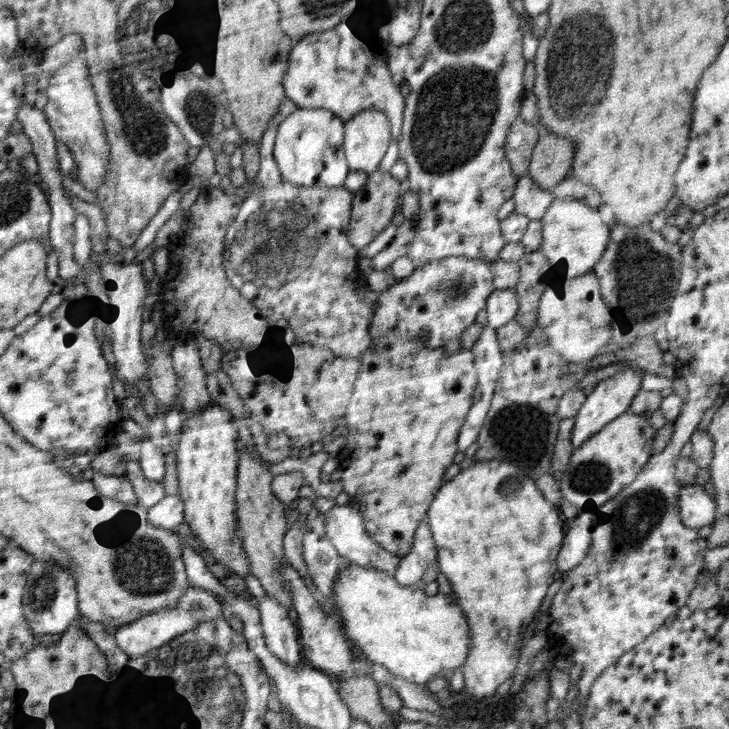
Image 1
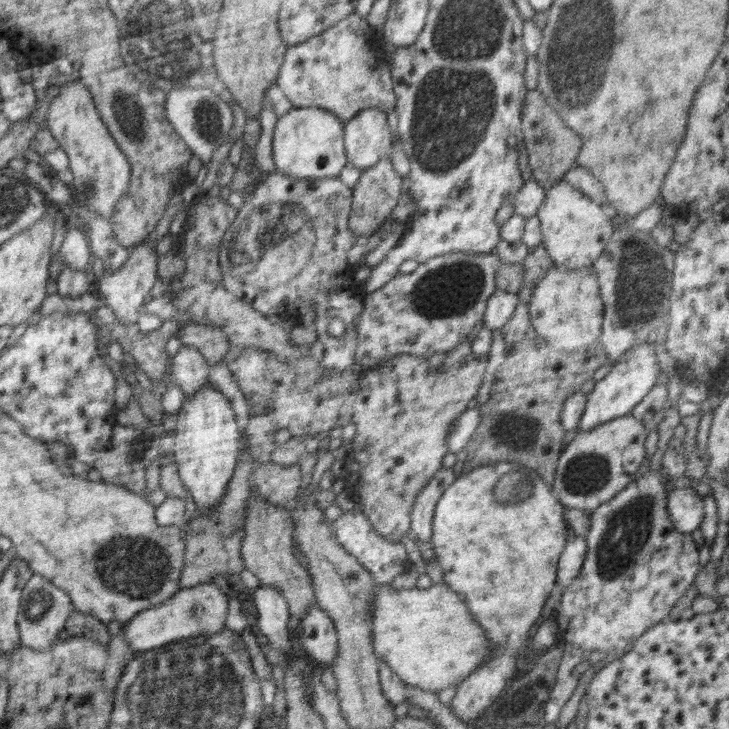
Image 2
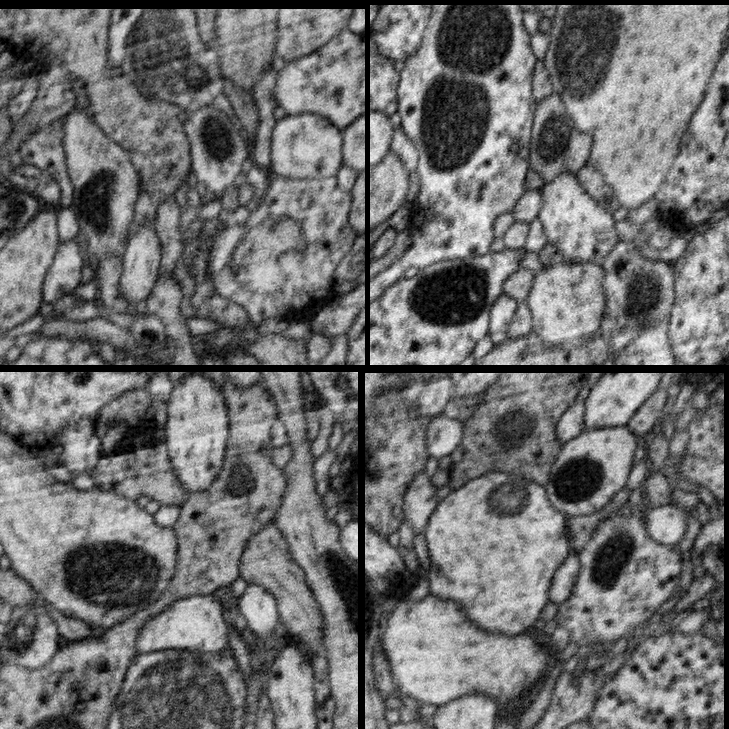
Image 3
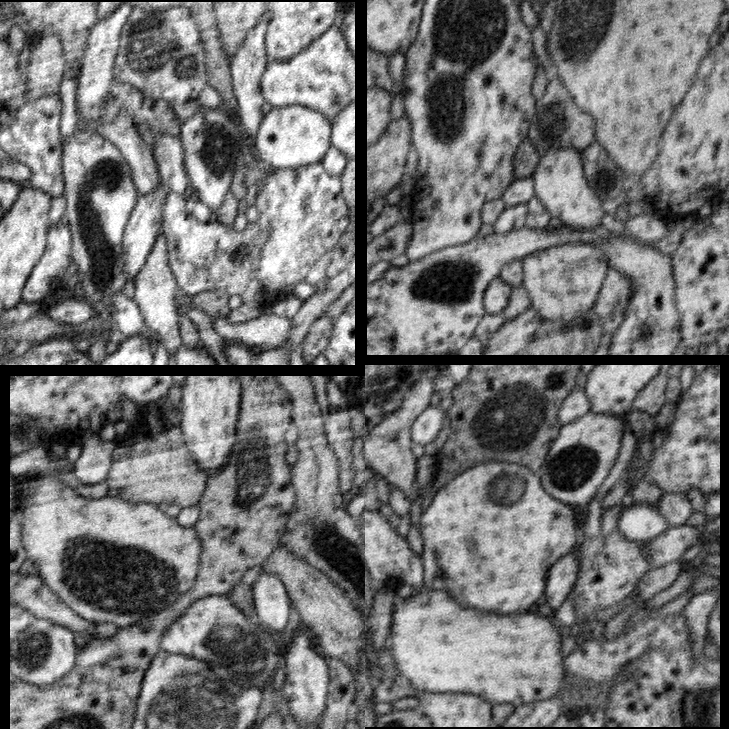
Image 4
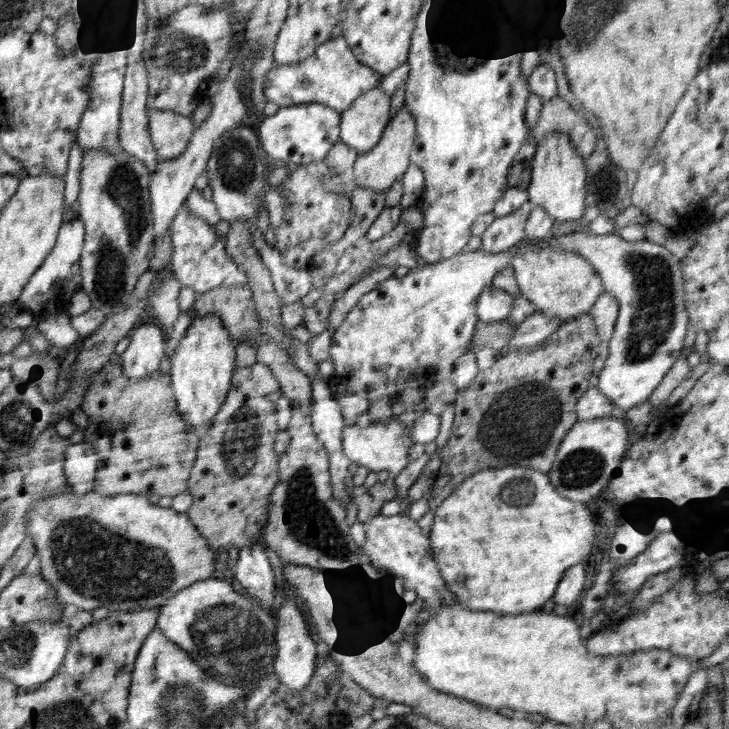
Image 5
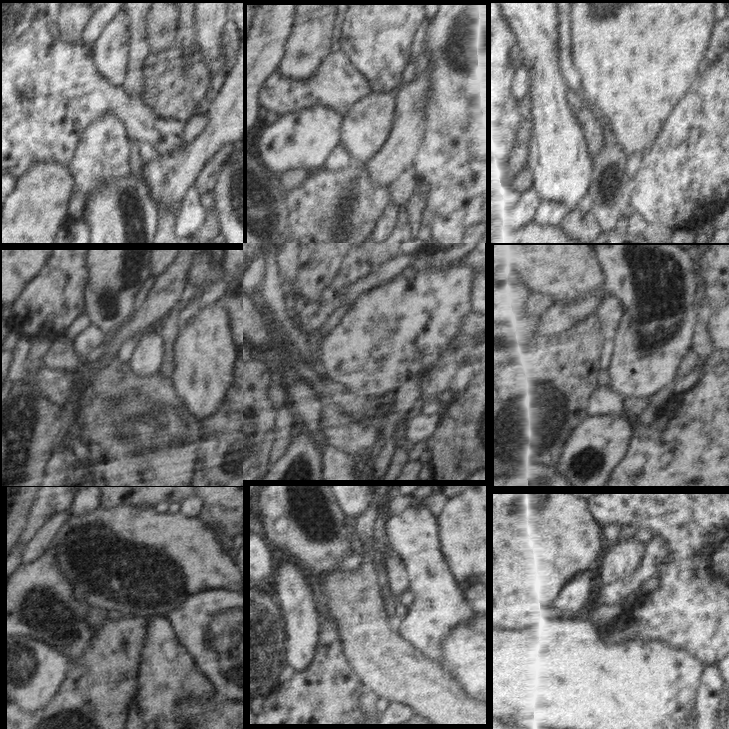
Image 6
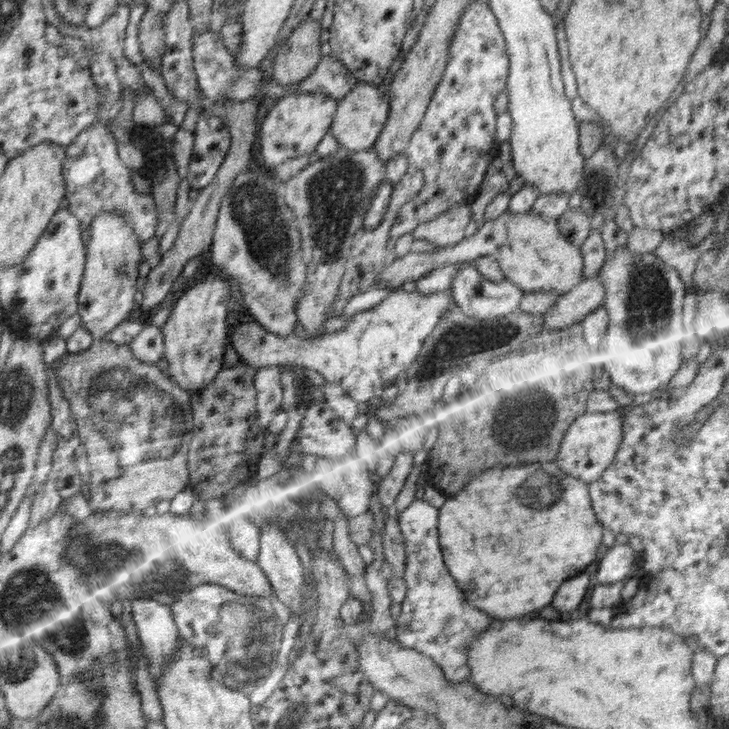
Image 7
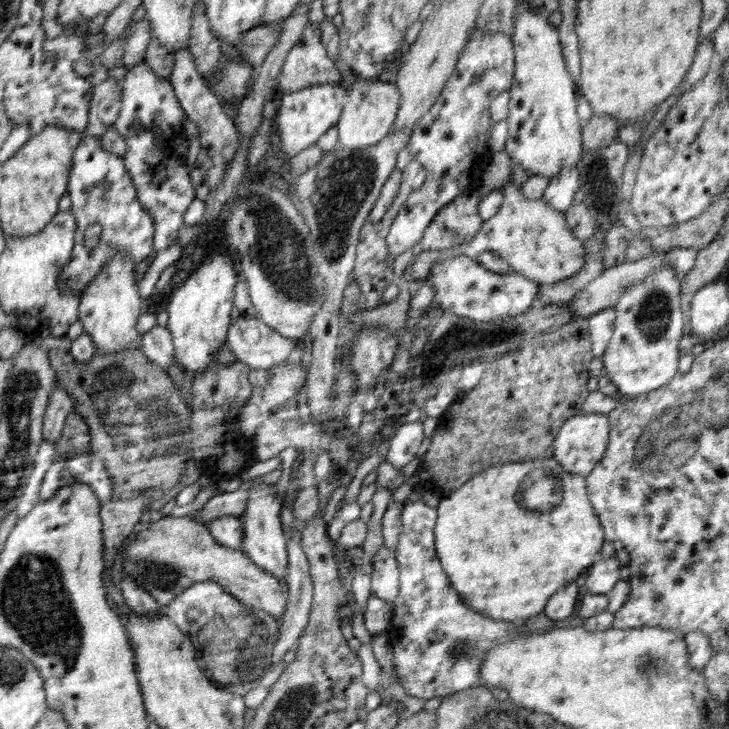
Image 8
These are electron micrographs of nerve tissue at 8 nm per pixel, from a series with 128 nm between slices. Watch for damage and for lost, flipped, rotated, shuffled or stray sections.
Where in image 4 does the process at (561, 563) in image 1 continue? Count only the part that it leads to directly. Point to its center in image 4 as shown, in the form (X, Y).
(562, 576)

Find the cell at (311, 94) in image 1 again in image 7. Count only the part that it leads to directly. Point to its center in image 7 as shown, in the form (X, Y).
(219, 77)

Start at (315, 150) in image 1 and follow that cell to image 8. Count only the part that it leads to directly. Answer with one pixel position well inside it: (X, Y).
(305, 115)

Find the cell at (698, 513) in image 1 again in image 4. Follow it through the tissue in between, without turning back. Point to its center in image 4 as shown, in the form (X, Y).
(637, 522)

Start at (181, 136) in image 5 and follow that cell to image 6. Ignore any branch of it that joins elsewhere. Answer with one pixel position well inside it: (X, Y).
(42, 95)

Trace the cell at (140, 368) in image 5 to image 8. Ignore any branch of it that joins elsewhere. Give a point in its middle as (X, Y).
(157, 344)

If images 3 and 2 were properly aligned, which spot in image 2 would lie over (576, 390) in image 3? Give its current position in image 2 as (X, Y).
(581, 382)

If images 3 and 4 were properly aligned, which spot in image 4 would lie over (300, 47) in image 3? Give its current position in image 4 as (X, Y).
(290, 40)

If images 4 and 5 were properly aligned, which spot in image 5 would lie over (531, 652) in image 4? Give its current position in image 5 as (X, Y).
(541, 655)

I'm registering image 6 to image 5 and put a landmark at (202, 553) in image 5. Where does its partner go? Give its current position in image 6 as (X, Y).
(209, 558)

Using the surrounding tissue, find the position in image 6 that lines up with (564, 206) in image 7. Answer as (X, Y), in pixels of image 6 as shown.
(573, 202)

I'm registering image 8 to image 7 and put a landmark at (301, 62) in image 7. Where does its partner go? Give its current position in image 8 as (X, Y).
(306, 60)

